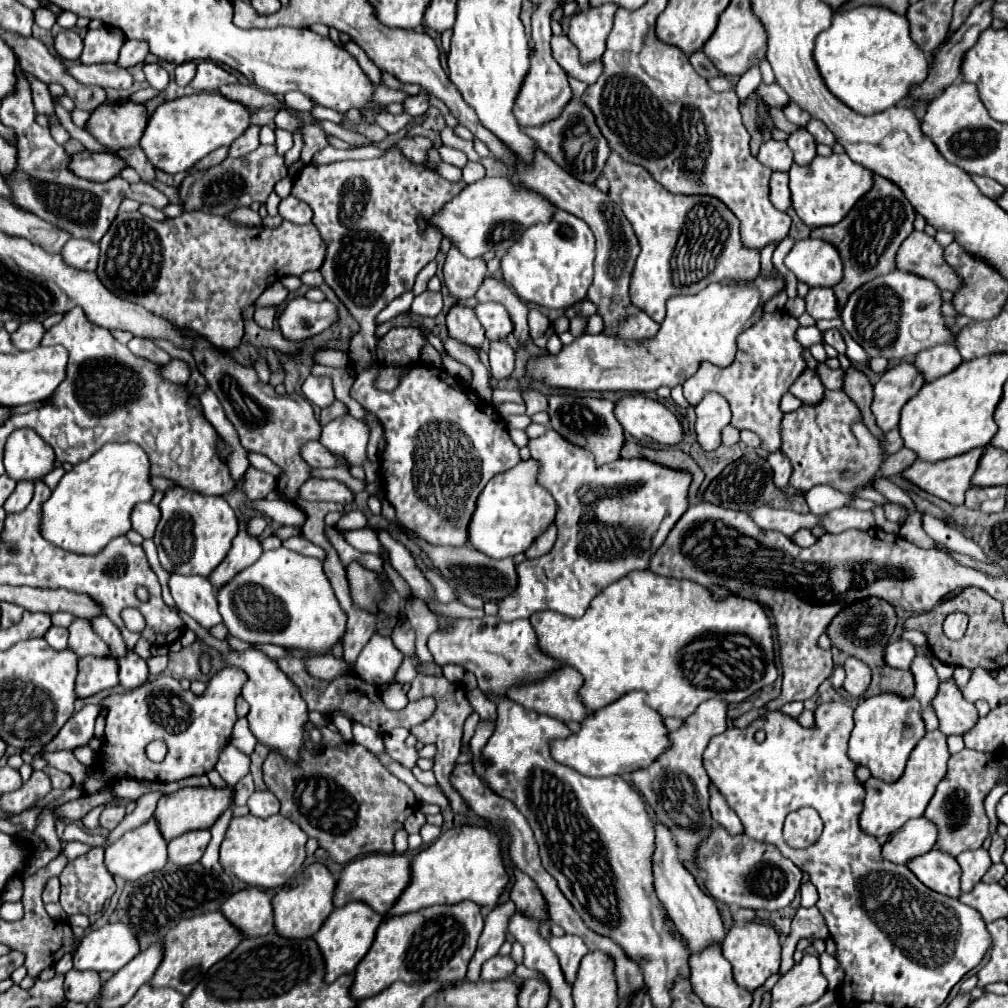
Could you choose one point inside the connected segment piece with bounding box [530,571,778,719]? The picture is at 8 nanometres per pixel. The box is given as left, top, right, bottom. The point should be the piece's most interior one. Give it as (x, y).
(631, 637)

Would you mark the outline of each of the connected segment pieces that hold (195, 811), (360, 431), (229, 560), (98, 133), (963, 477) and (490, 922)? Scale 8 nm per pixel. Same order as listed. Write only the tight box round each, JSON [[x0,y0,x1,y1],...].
[[154,787,232,841],[320,413,378,483],[208,523,262,591],[86,103,148,151],[902,449,984,505],[466,901,516,981]]

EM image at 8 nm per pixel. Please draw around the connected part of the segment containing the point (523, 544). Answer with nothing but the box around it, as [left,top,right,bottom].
[472,457,558,559]

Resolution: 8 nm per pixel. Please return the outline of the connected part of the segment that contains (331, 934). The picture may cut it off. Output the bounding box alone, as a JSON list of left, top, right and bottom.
[314,903,382,983]

